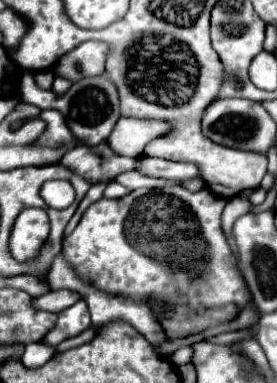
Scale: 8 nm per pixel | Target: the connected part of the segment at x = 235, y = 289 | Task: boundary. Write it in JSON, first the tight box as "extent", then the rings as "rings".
{"extent":[63,183,251,309],"rings":[[[167,183],[157,189],[135,189],[121,199],[99,199],[83,213],[75,231],[65,237],[63,253],[81,279],[107,293],[147,299],[149,303],[187,303],[195,309],[223,307],[229,303],[243,309],[251,301],[251,295],[237,271],[235,257],[221,229],[225,203],[223,197],[211,193],[207,187],[193,193],[177,183]]]}

